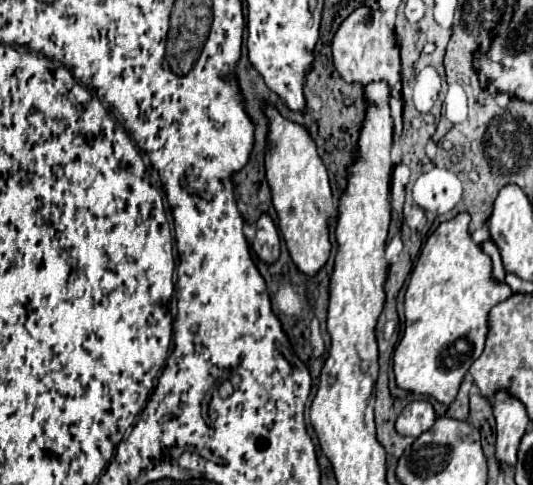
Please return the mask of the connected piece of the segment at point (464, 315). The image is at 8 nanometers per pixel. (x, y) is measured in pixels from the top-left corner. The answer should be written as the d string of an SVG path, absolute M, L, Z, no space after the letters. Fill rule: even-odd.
M459 213L455 219L441 223L425 241L405 291L405 333L393 355L393 371L397 365L397 385L401 389L429 395L445 405L455 399L471 363L483 353L489 333L489 311L513 295L507 283L493 279L491 257L471 239L469 221L467 213Z

